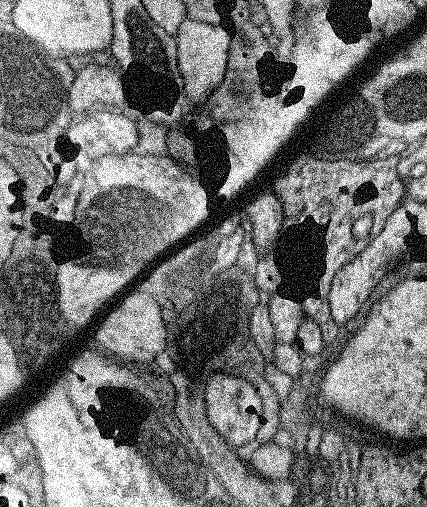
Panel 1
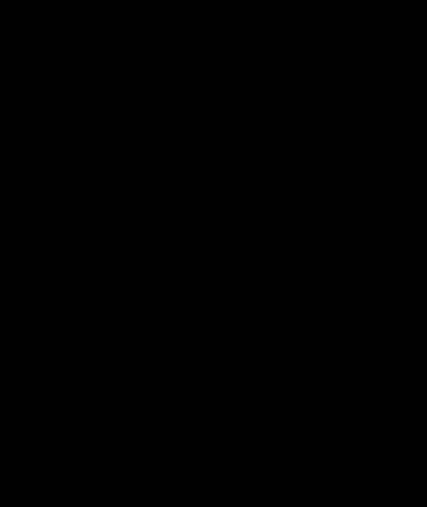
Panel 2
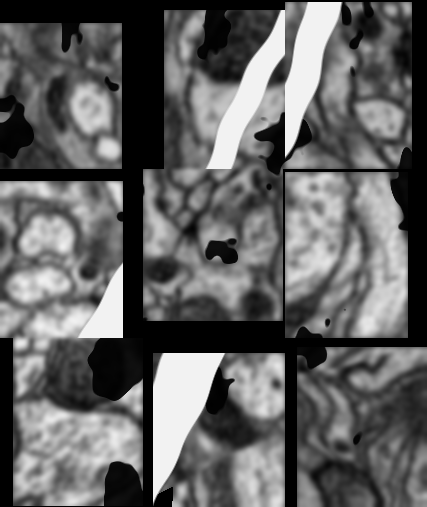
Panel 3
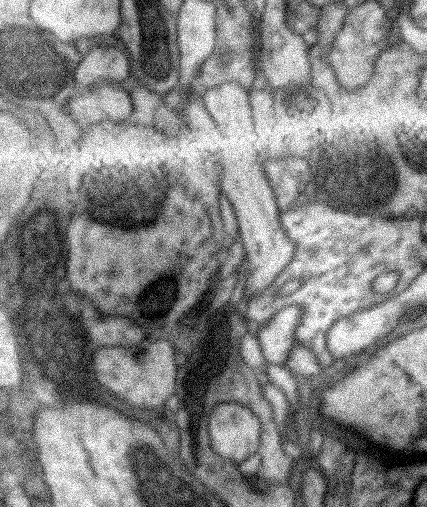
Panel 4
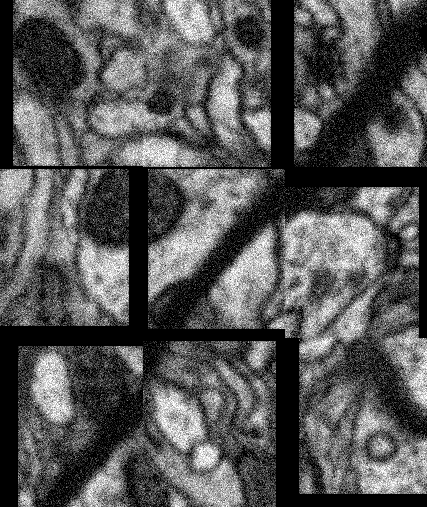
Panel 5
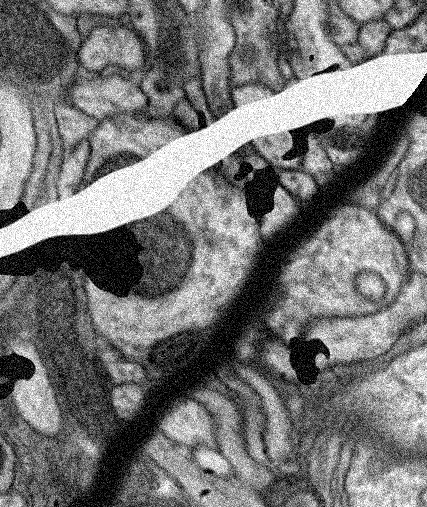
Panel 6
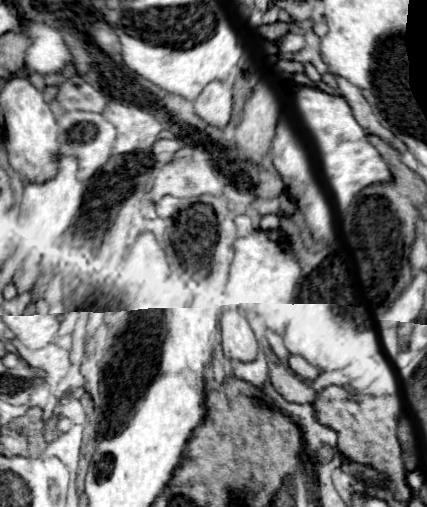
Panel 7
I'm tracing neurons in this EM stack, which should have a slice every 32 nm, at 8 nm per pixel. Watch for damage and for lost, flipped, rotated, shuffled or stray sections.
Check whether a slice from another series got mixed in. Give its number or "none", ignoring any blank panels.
7

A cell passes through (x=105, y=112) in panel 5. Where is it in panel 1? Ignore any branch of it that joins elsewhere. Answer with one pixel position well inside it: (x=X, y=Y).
(x=109, y=134)

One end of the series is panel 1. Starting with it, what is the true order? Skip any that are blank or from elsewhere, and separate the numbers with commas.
1, 4, 6, 3, 5

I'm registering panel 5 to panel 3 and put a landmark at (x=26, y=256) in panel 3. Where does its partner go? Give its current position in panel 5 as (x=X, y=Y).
(x=111, y=90)

